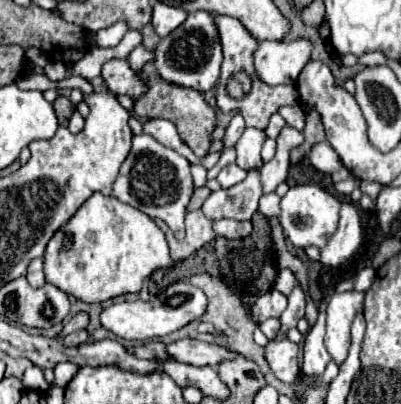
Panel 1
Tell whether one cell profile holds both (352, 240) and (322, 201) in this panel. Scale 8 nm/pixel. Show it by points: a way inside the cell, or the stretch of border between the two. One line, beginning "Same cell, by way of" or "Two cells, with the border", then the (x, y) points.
Two cells, with the border (320, 249), (327, 245), (328, 240), (332, 237), (332, 234), (335, 234), (336, 230), (338, 229), (341, 203)

